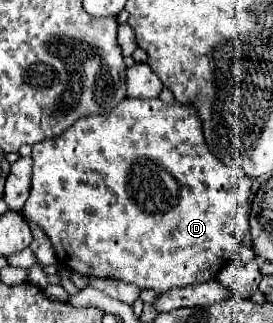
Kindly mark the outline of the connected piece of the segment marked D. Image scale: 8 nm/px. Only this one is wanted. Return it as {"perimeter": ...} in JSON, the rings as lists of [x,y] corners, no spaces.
{"perimeter":[[[123,99],[111,113],[107,115],[91,115],[79,119],[71,129],[63,135],[45,139],[43,143],[33,145],[33,181],[31,195],[23,207],[23,215],[39,225],[53,243],[57,261],[85,277],[111,277],[133,283],[141,289],[155,289],[157,293],[165,293],[173,287],[189,287],[197,283],[205,283],[217,277],[217,273],[233,259],[239,243],[245,239],[249,231],[249,205],[251,205],[251,179],[243,175],[243,169],[229,167],[211,155],[205,137],[203,123],[199,123],[199,111],[195,111],[193,103],[161,103],[161,99]]]}

